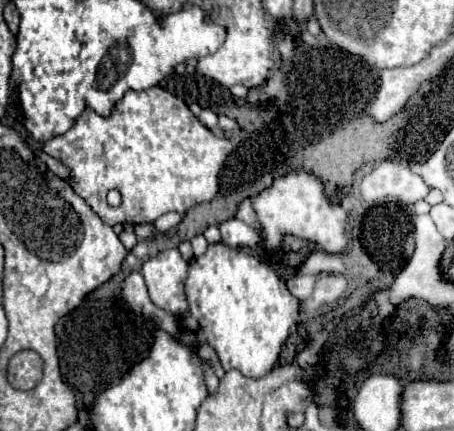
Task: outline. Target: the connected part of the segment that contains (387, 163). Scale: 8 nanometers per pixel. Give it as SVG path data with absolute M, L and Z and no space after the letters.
M388 158L374 166L374 170L362 180L360 192L366 200L380 200L380 198L394 198L400 202L414 204L428 194L428 186L424 180L414 174L406 160L402 158Z

